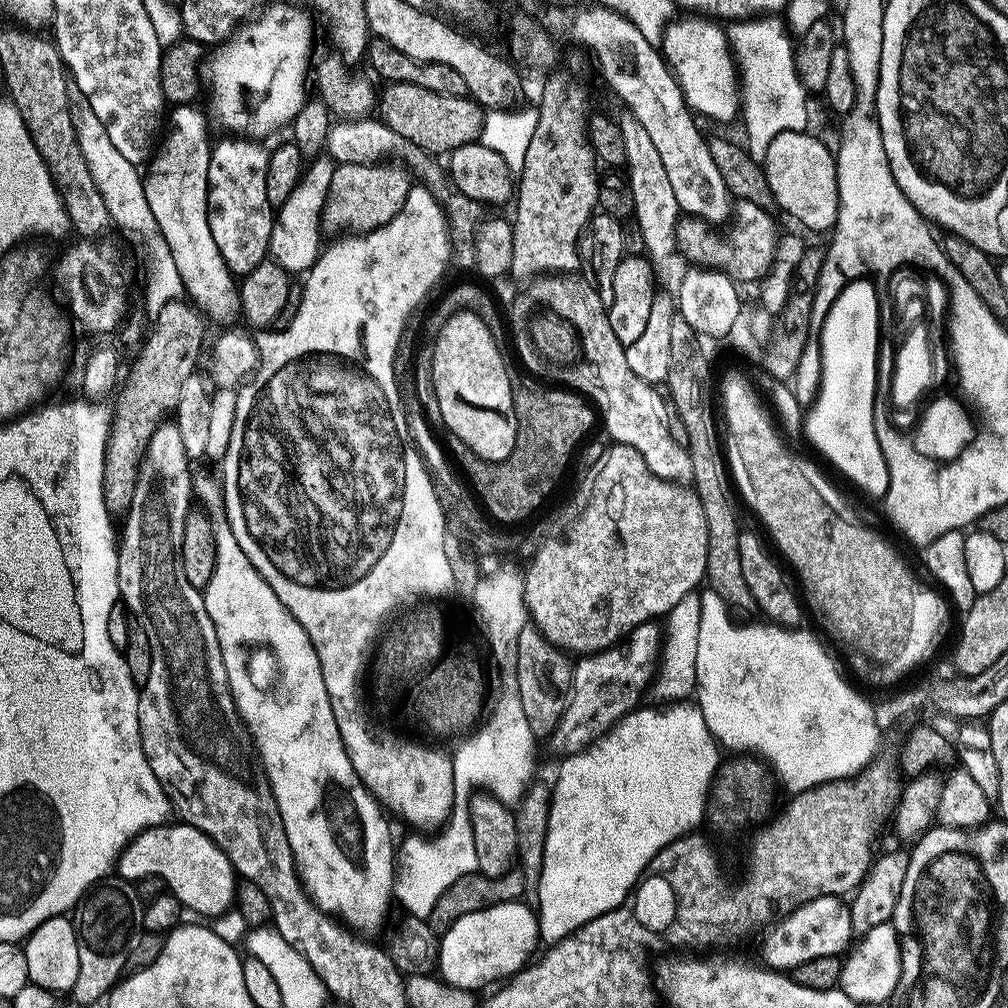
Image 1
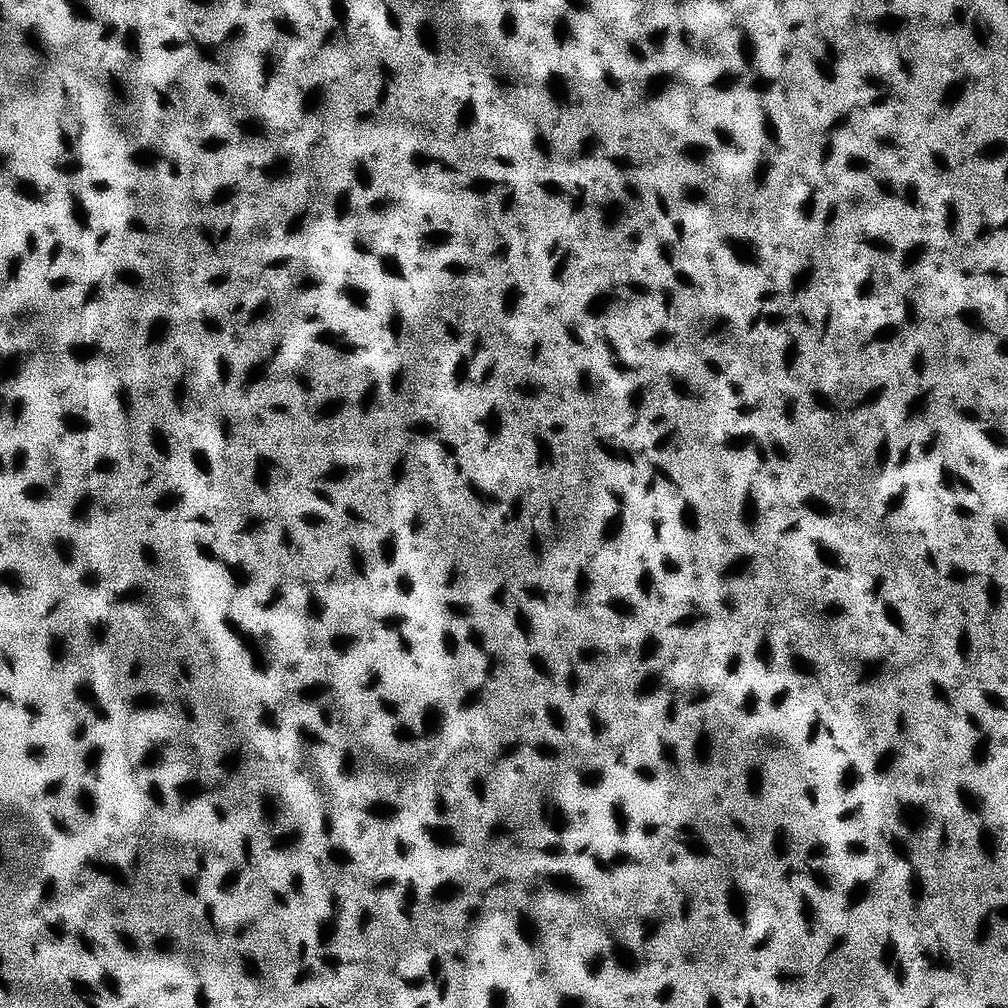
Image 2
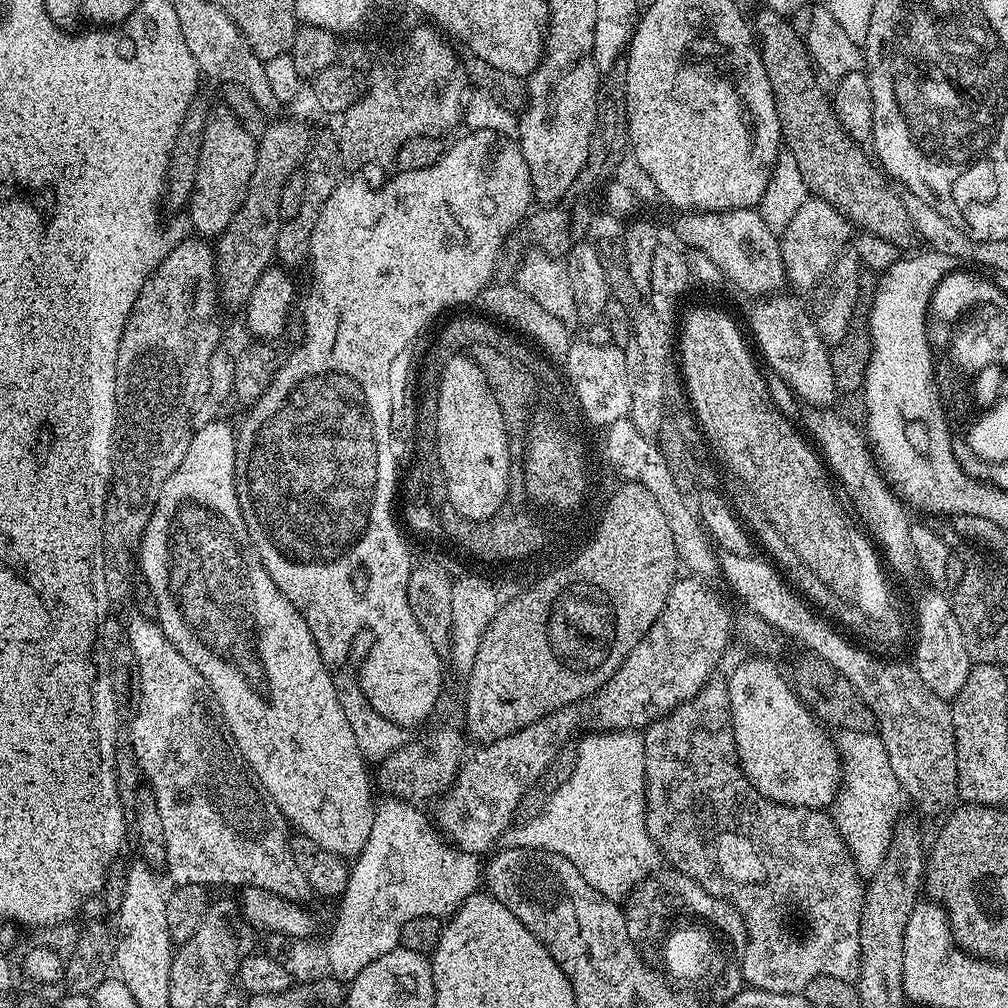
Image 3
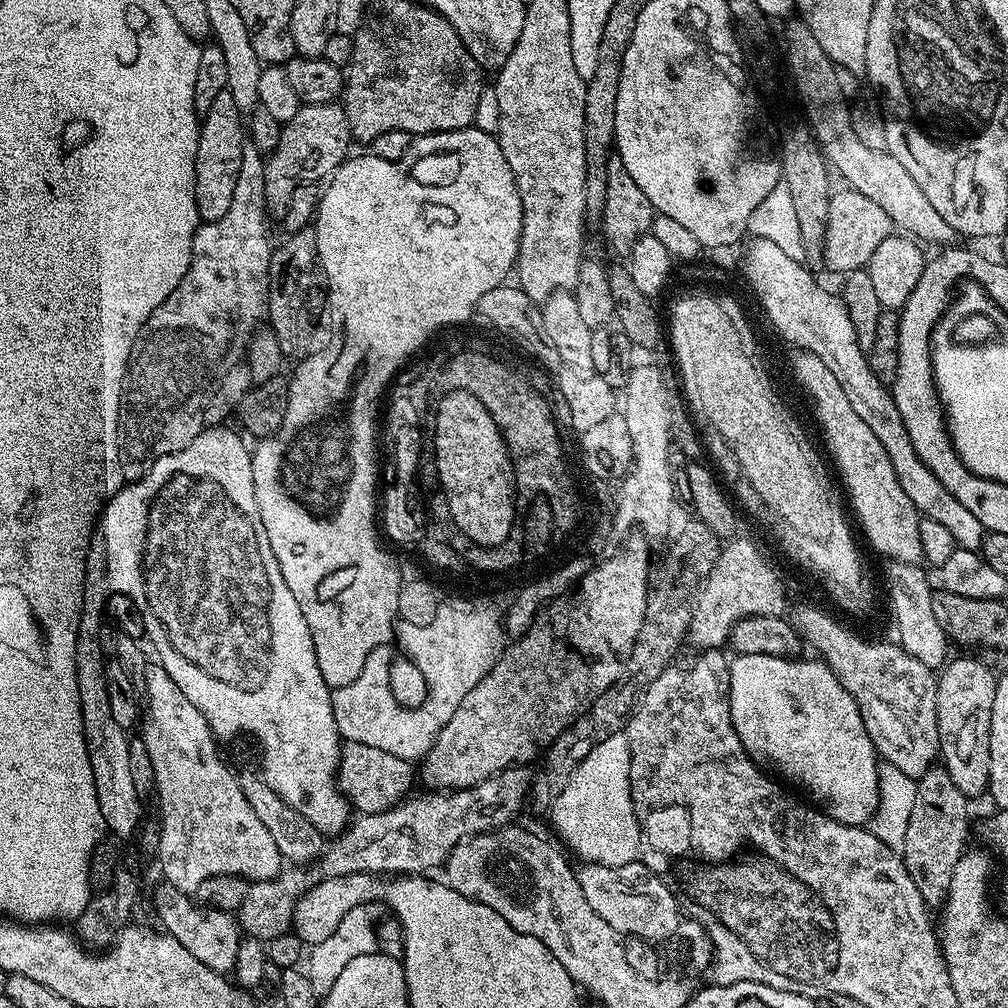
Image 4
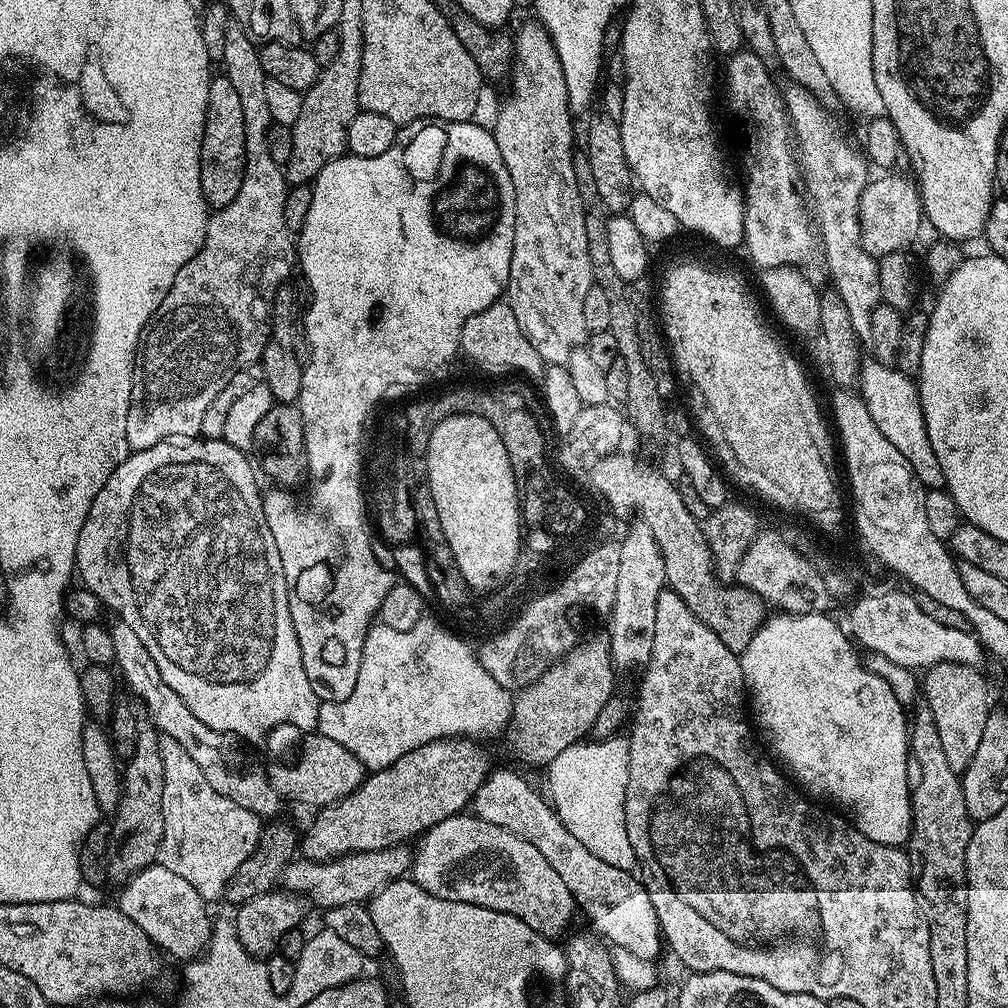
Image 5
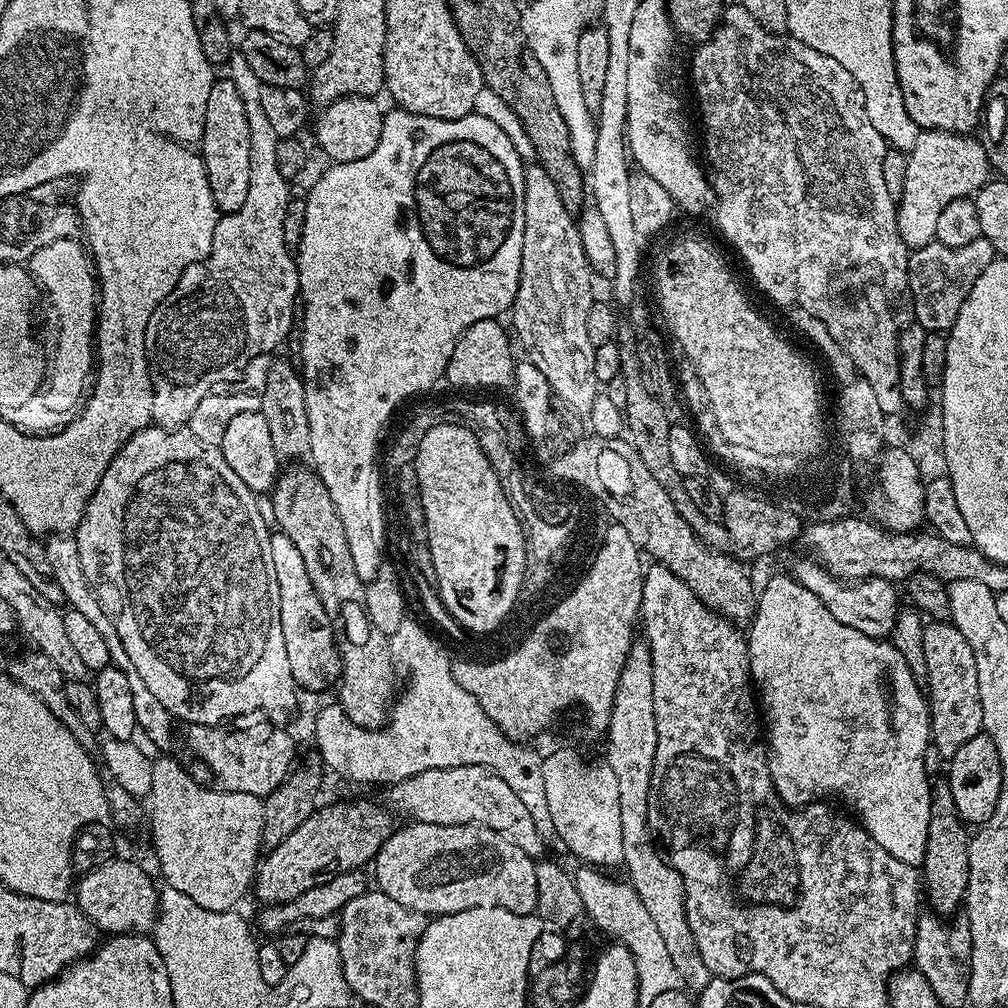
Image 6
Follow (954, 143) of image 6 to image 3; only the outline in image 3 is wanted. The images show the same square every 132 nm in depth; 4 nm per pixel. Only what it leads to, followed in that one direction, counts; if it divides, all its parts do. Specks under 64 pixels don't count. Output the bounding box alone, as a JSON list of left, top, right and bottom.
[779,198,853,289]

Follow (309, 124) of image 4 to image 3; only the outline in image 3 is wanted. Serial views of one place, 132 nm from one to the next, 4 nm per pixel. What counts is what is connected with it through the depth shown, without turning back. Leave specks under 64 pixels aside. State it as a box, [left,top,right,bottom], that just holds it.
[214,120,314,309]

